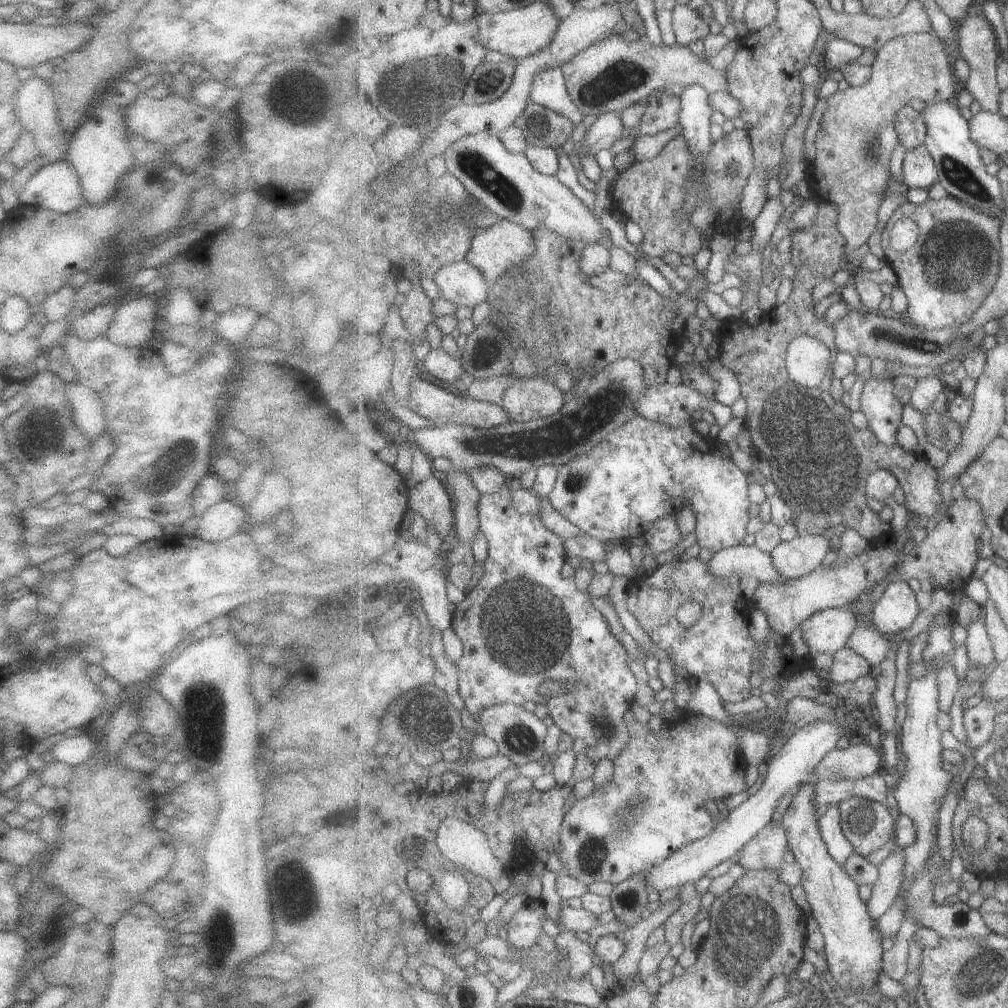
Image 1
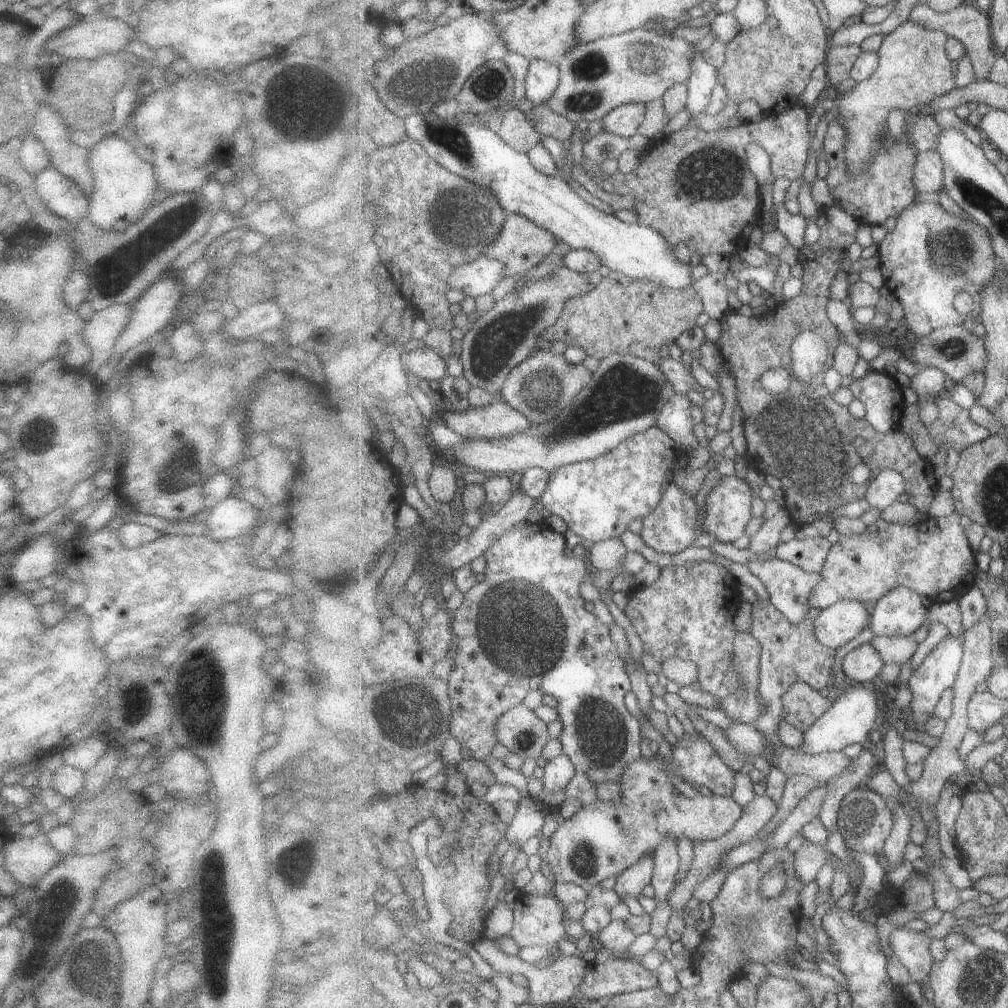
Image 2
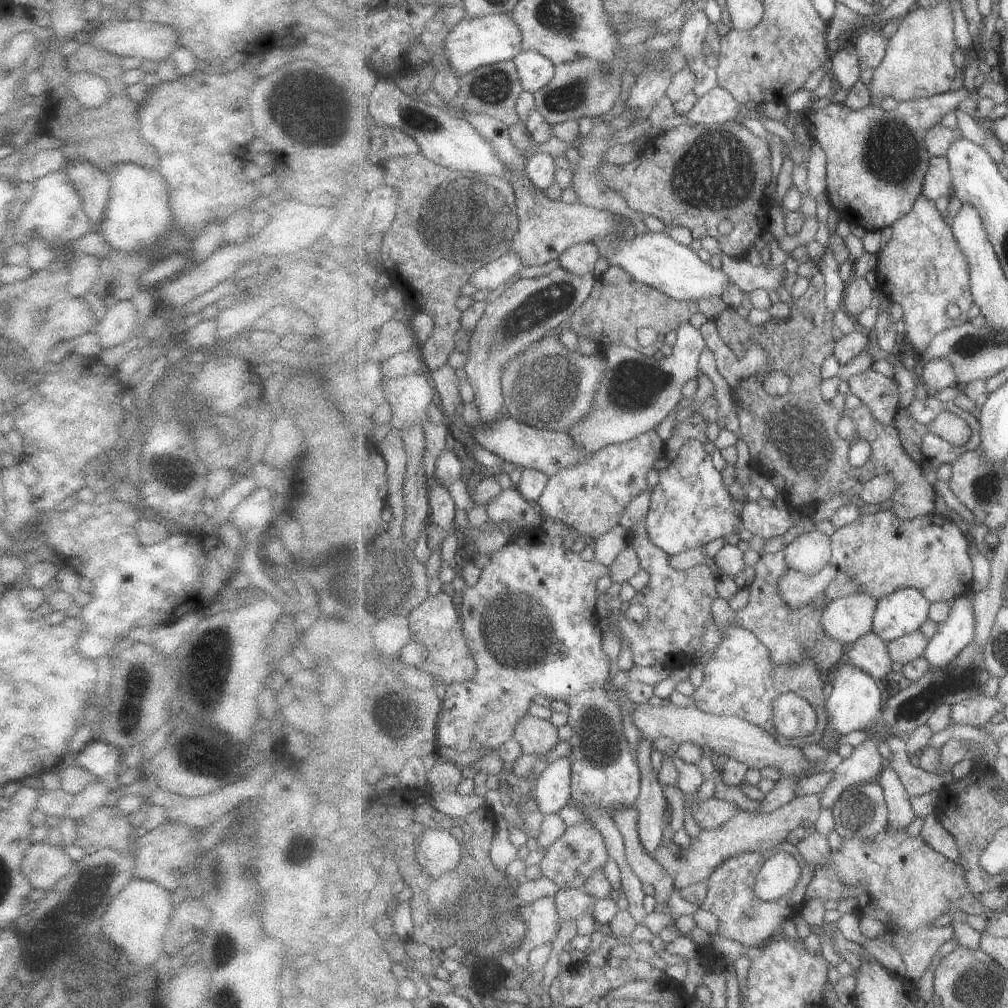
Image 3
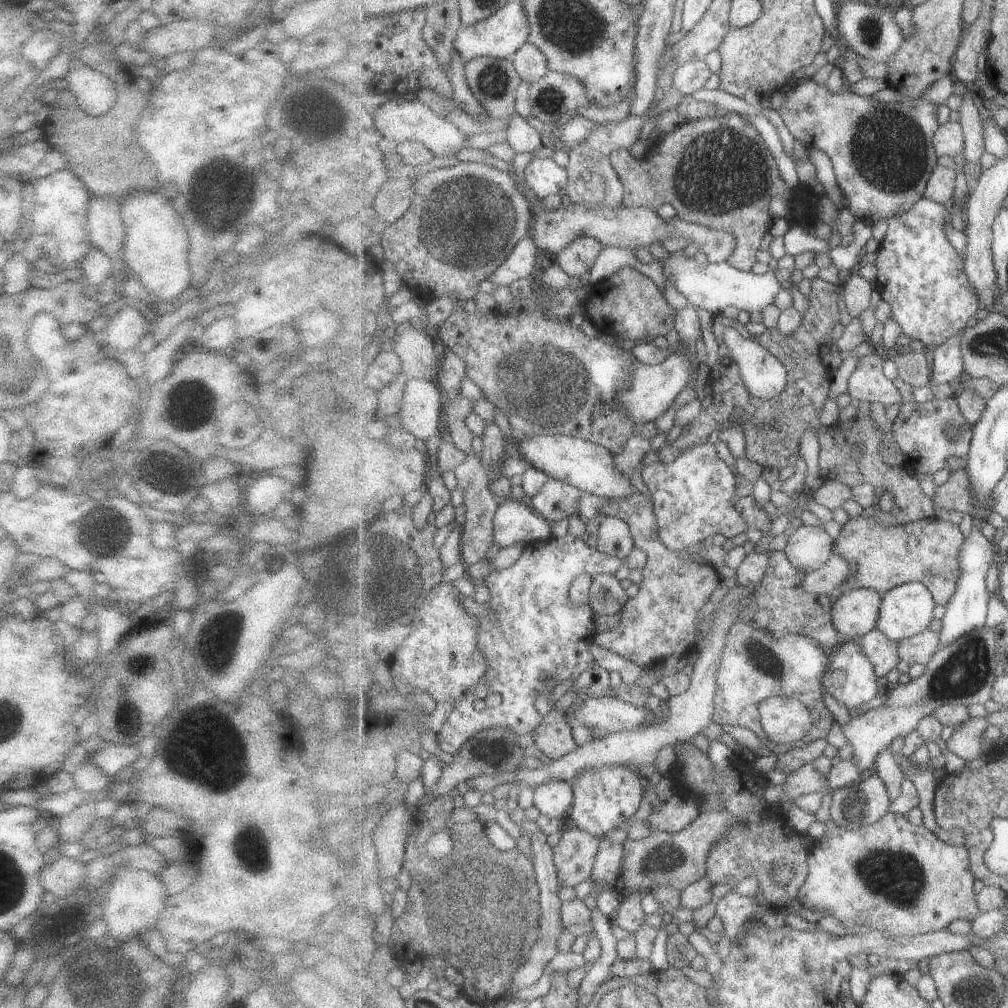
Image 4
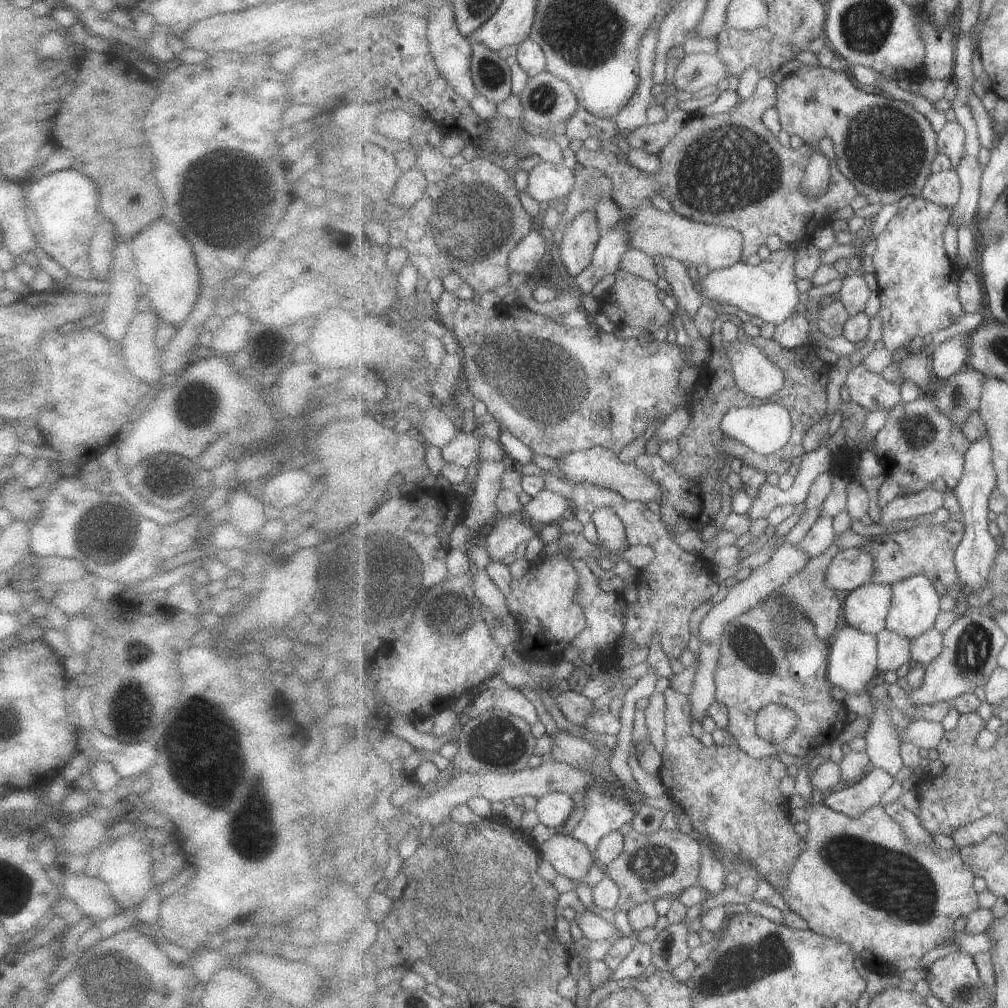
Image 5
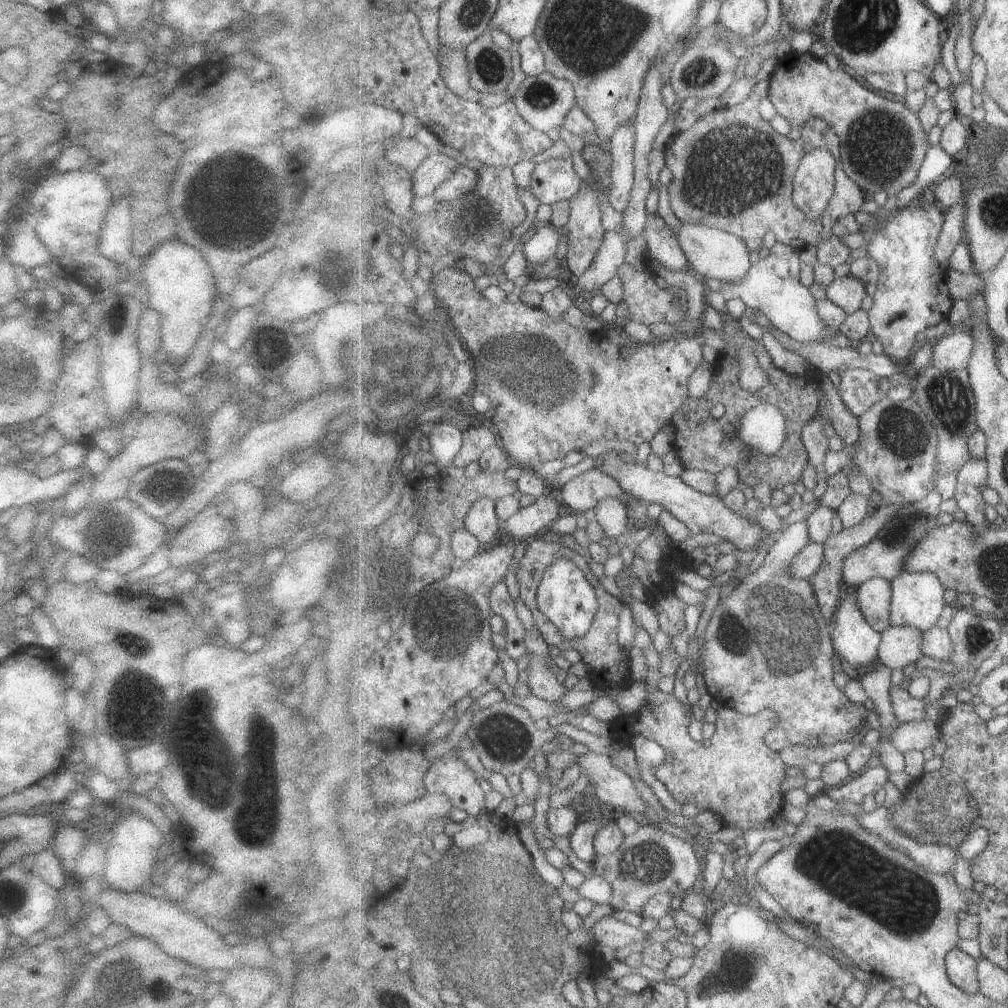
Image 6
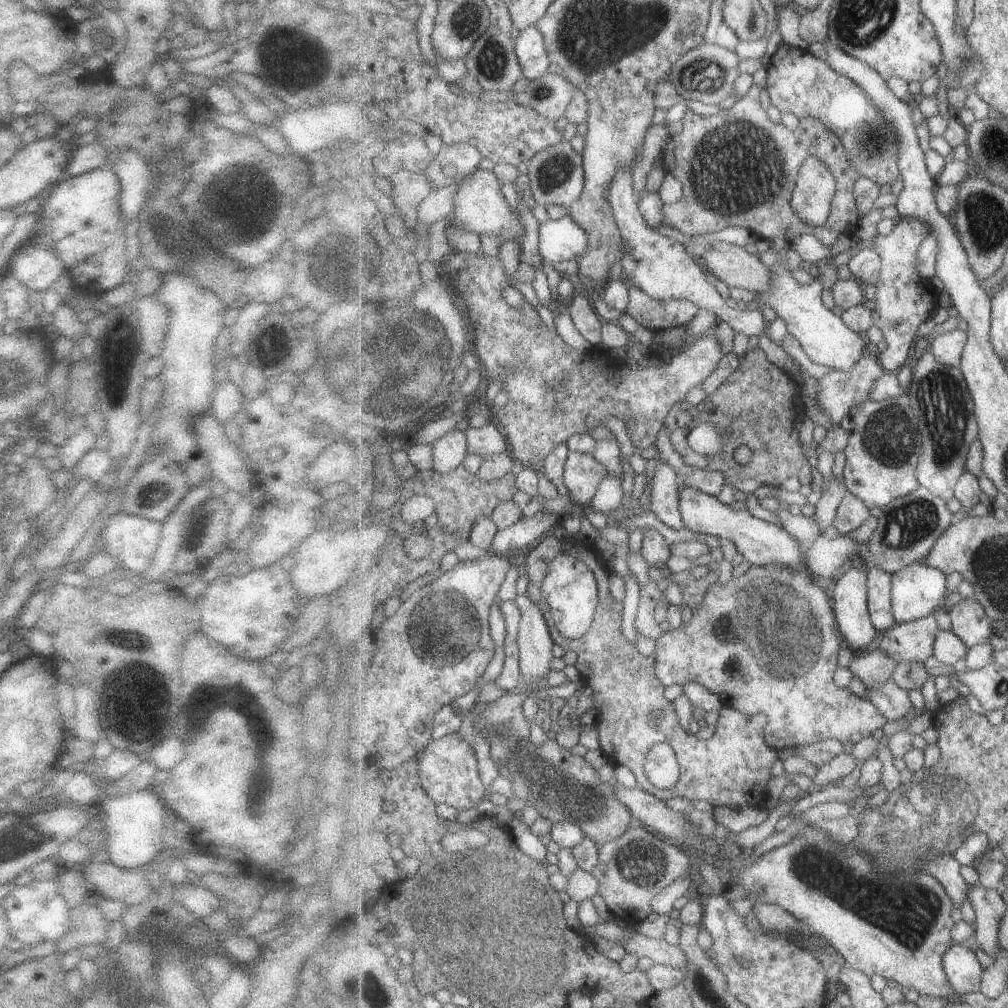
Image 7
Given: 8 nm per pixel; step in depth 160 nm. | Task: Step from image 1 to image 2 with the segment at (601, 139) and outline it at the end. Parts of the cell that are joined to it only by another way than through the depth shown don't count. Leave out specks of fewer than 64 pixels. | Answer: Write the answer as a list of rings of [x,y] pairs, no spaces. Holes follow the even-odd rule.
[[[641,103],[618,106],[602,118],[603,131],[620,137],[632,137],[638,132],[638,126],[644,119],[645,111],[646,105]]]

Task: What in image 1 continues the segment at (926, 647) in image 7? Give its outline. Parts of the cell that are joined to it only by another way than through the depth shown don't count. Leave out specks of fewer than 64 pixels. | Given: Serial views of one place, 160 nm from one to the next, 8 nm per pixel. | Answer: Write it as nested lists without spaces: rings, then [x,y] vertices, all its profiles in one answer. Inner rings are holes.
[[[846,646],[833,655],[832,665],[823,676],[837,684],[853,683],[868,675],[872,666],[864,656]]]

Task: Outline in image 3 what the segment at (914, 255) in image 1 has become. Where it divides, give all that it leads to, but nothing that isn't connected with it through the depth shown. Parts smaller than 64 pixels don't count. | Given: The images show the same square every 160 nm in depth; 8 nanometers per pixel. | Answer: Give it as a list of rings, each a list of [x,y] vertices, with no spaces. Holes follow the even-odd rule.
[[[923,194],[912,210],[893,223],[891,228],[892,236],[878,254],[878,265],[875,268],[876,288],[881,296],[897,302],[903,308],[905,335],[916,353],[923,353],[936,334],[970,320],[969,310],[976,304],[970,282],[970,264],[951,224],[937,210],[935,202]]]

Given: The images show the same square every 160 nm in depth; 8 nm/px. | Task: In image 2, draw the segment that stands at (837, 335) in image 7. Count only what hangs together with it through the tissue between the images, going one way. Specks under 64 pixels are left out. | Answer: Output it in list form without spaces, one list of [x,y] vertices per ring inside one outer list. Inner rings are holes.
[[[433,110],[409,116],[407,136],[421,142],[429,156],[433,156],[449,172],[469,178],[491,191],[508,215],[518,214],[530,218],[549,229],[571,249],[589,249],[597,253],[603,264],[611,270],[633,278],[649,279],[673,290],[691,287],[695,281],[691,278],[693,266],[679,264],[674,248],[660,232],[638,222],[626,224],[613,214],[607,215],[596,210],[569,186],[567,180],[539,172],[527,153],[511,148],[498,132],[466,123],[458,117],[442,119]]]

